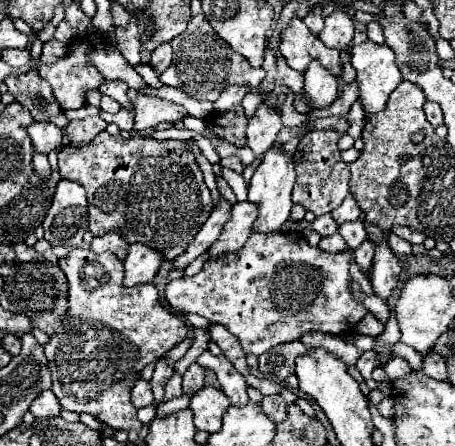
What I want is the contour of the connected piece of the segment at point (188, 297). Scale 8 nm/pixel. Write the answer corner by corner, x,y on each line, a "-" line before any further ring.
297,232
251,234
241,250
225,254
213,262
207,260
203,270
193,278
179,278
169,282
165,288
165,298
179,312
193,312
207,318
209,322
223,324
231,334
239,338
245,354
261,356
277,344
299,340
301,334
309,330
339,336
357,326
367,310
349,294
349,262
351,254
347,250
341,254
321,252
319,248
309,246
303,236
297,236

